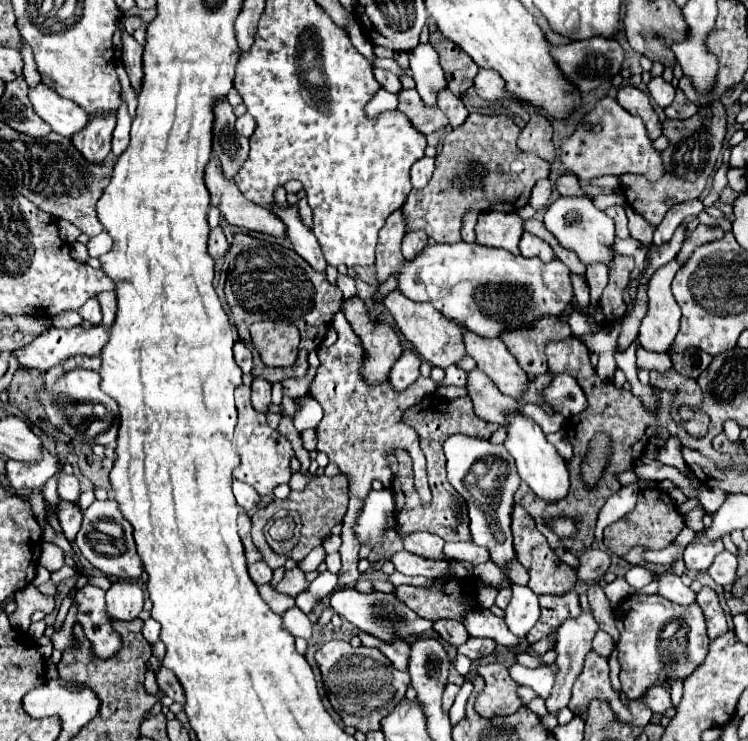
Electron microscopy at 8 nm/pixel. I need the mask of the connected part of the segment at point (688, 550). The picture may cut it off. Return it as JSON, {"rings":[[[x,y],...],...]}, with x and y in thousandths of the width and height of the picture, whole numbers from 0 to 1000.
{"rings":[[[956,730],[956,733],[945,733],[945,735],[918,735],[916,738],[916,746],[913,746],[913,754],[916,754],[916,762],[918,768],[926,768],[926,771],[943,771],[948,765],[948,760],[953,757],[953,752],[959,746],[967,744],[967,733],[964,730]]]}

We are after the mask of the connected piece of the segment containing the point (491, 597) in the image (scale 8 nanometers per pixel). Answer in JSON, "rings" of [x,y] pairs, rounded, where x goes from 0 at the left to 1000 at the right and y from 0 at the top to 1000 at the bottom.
{"rings":[[[647,791],[638,800],[639,815],[644,822],[654,822],[662,815],[666,796],[656,791]]]}

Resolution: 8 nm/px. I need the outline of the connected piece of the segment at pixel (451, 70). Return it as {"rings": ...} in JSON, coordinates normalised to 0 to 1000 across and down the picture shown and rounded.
{"rings":[[[587,42],[576,45],[574,58],[579,58],[590,74],[590,90],[598,101],[598,120],[603,120],[608,128],[619,128],[619,123],[632,115],[632,104],[638,101],[640,90],[632,85],[632,80],[627,80],[627,74],[622,74],[622,69],[616,69],[616,63],[595,53]]]}

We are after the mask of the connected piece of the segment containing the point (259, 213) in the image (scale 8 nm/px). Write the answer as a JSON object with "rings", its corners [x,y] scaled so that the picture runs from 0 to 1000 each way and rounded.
{"rings":[[[282,212],[274,228],[274,250],[282,260],[282,277],[295,285],[303,301],[344,314],[381,320],[381,301],[365,290],[365,285],[333,274],[317,255],[314,244],[295,236],[295,220],[290,220],[290,212]]]}

